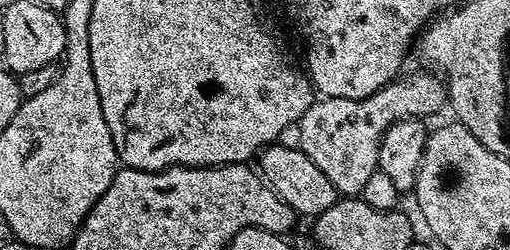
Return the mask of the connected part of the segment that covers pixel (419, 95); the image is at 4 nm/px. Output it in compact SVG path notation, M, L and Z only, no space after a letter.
M434 71L431 72L415 72L412 76L400 75L369 98L319 98L309 106L309 110L305 110L298 122L301 130L299 149L306 154L309 162L313 162L313 166L317 166L317 170L321 170L321 174L325 174L325 178L329 178L329 182L339 191L340 197L355 198L363 193L365 181L378 169L379 146L389 126L399 120L423 120L445 108L448 99L444 81Z

